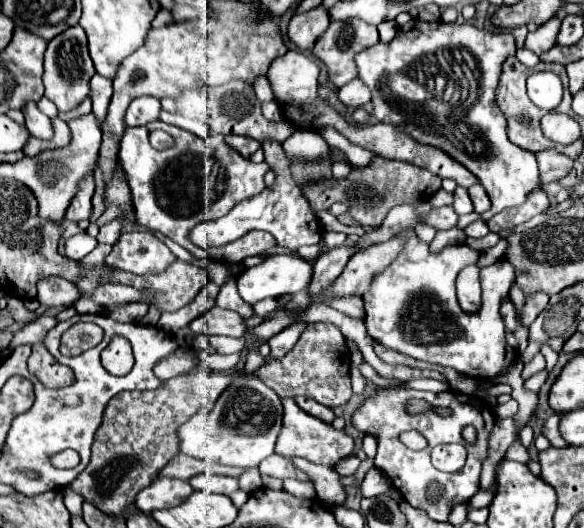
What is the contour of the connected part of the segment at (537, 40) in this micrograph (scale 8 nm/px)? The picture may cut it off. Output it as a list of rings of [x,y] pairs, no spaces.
[[[559,17],[549,19],[549,21],[547,21],[545,25],[541,25],[537,31],[533,31],[533,33],[527,35],[525,47],[531,49],[531,51],[537,53],[537,55],[541,55],[543,51],[549,51],[549,49],[557,43],[559,29],[561,29],[561,19],[559,19]]]

